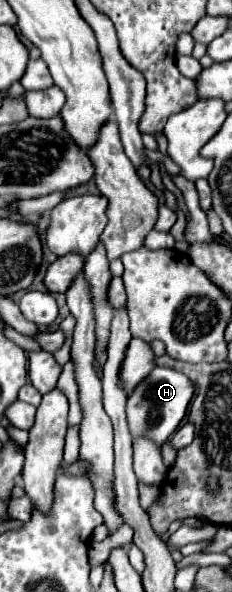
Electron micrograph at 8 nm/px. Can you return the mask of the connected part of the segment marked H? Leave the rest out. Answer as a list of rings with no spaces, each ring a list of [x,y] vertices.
[[[168,367],[152,369],[152,373],[134,387],[134,391],[128,395],[126,401],[126,419],[132,441],[144,437],[154,441],[158,447],[162,447],[184,419],[192,395],[194,395],[192,381],[184,373]]]

